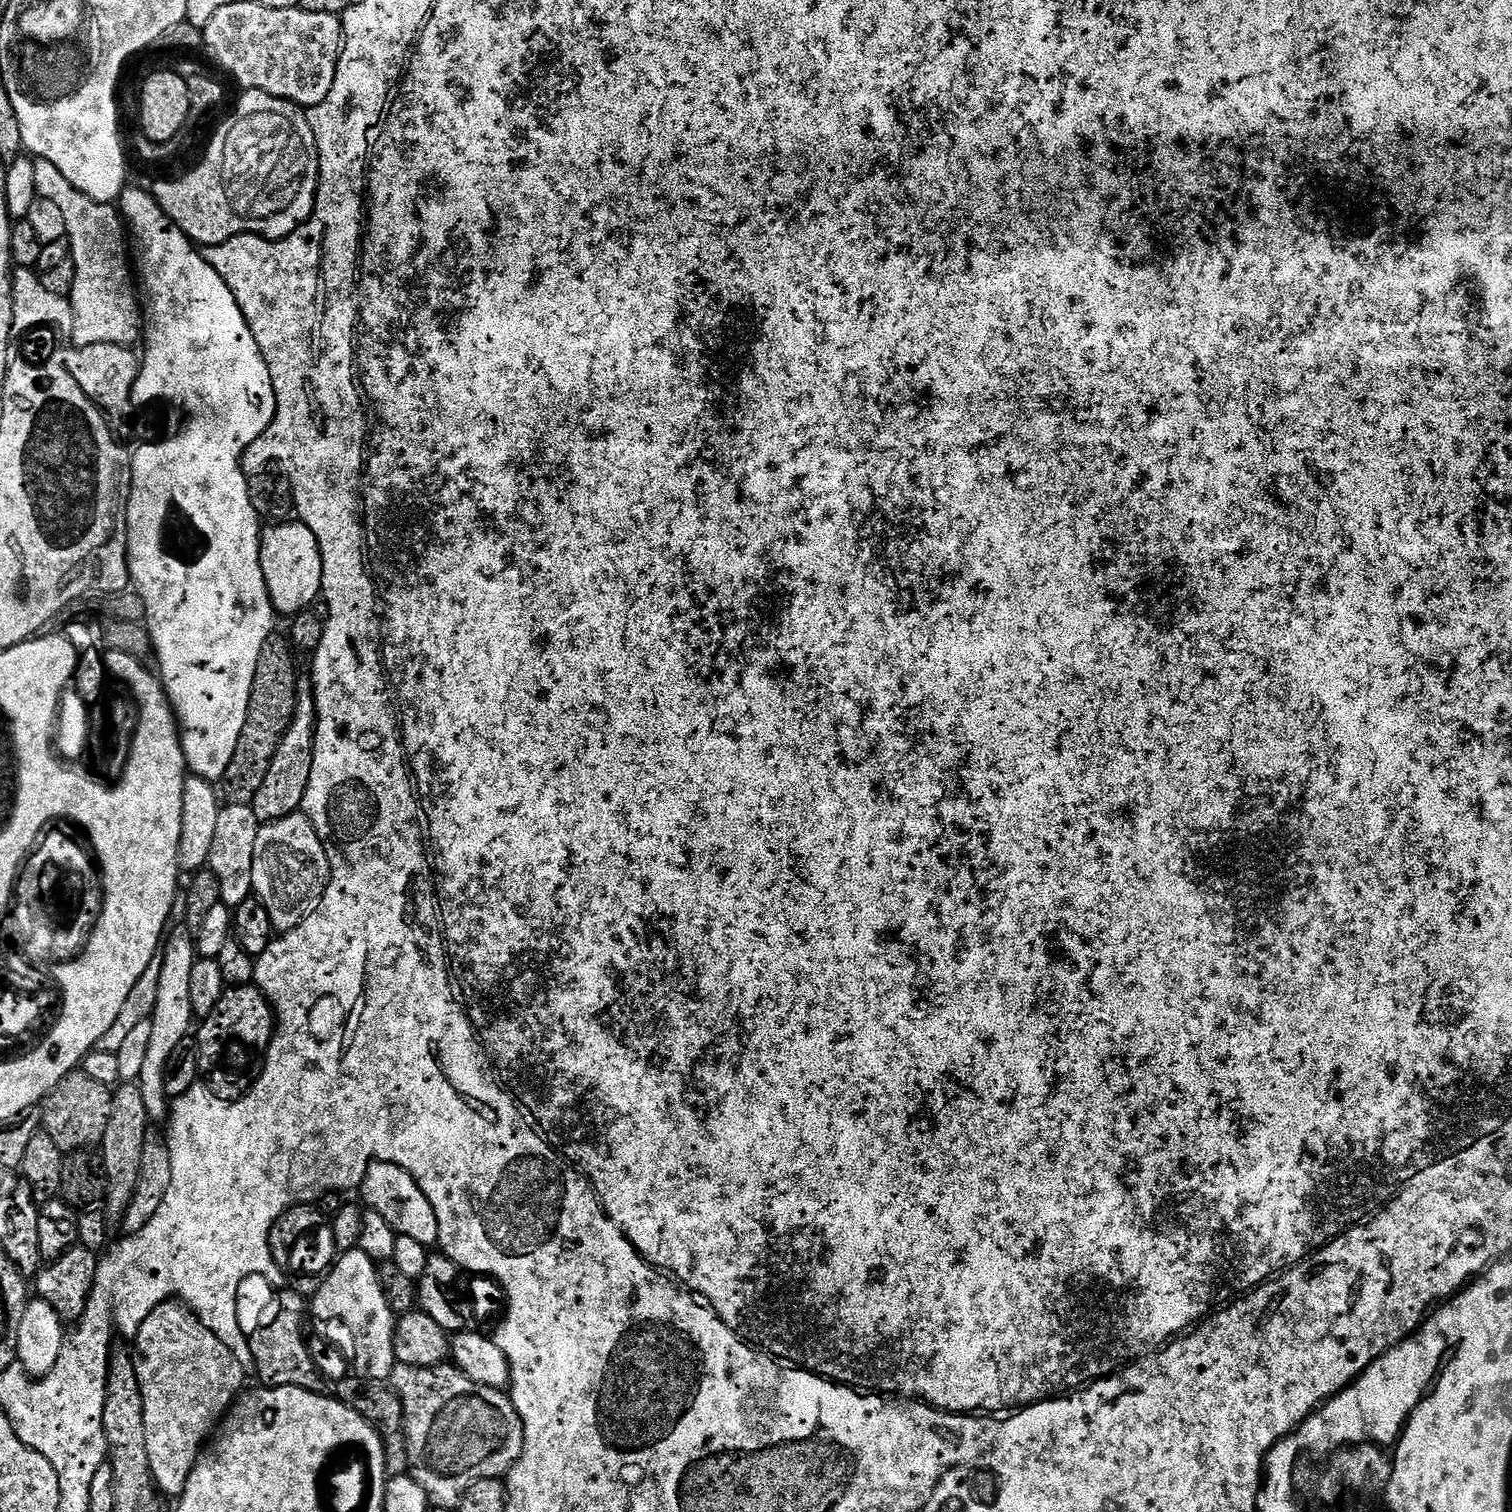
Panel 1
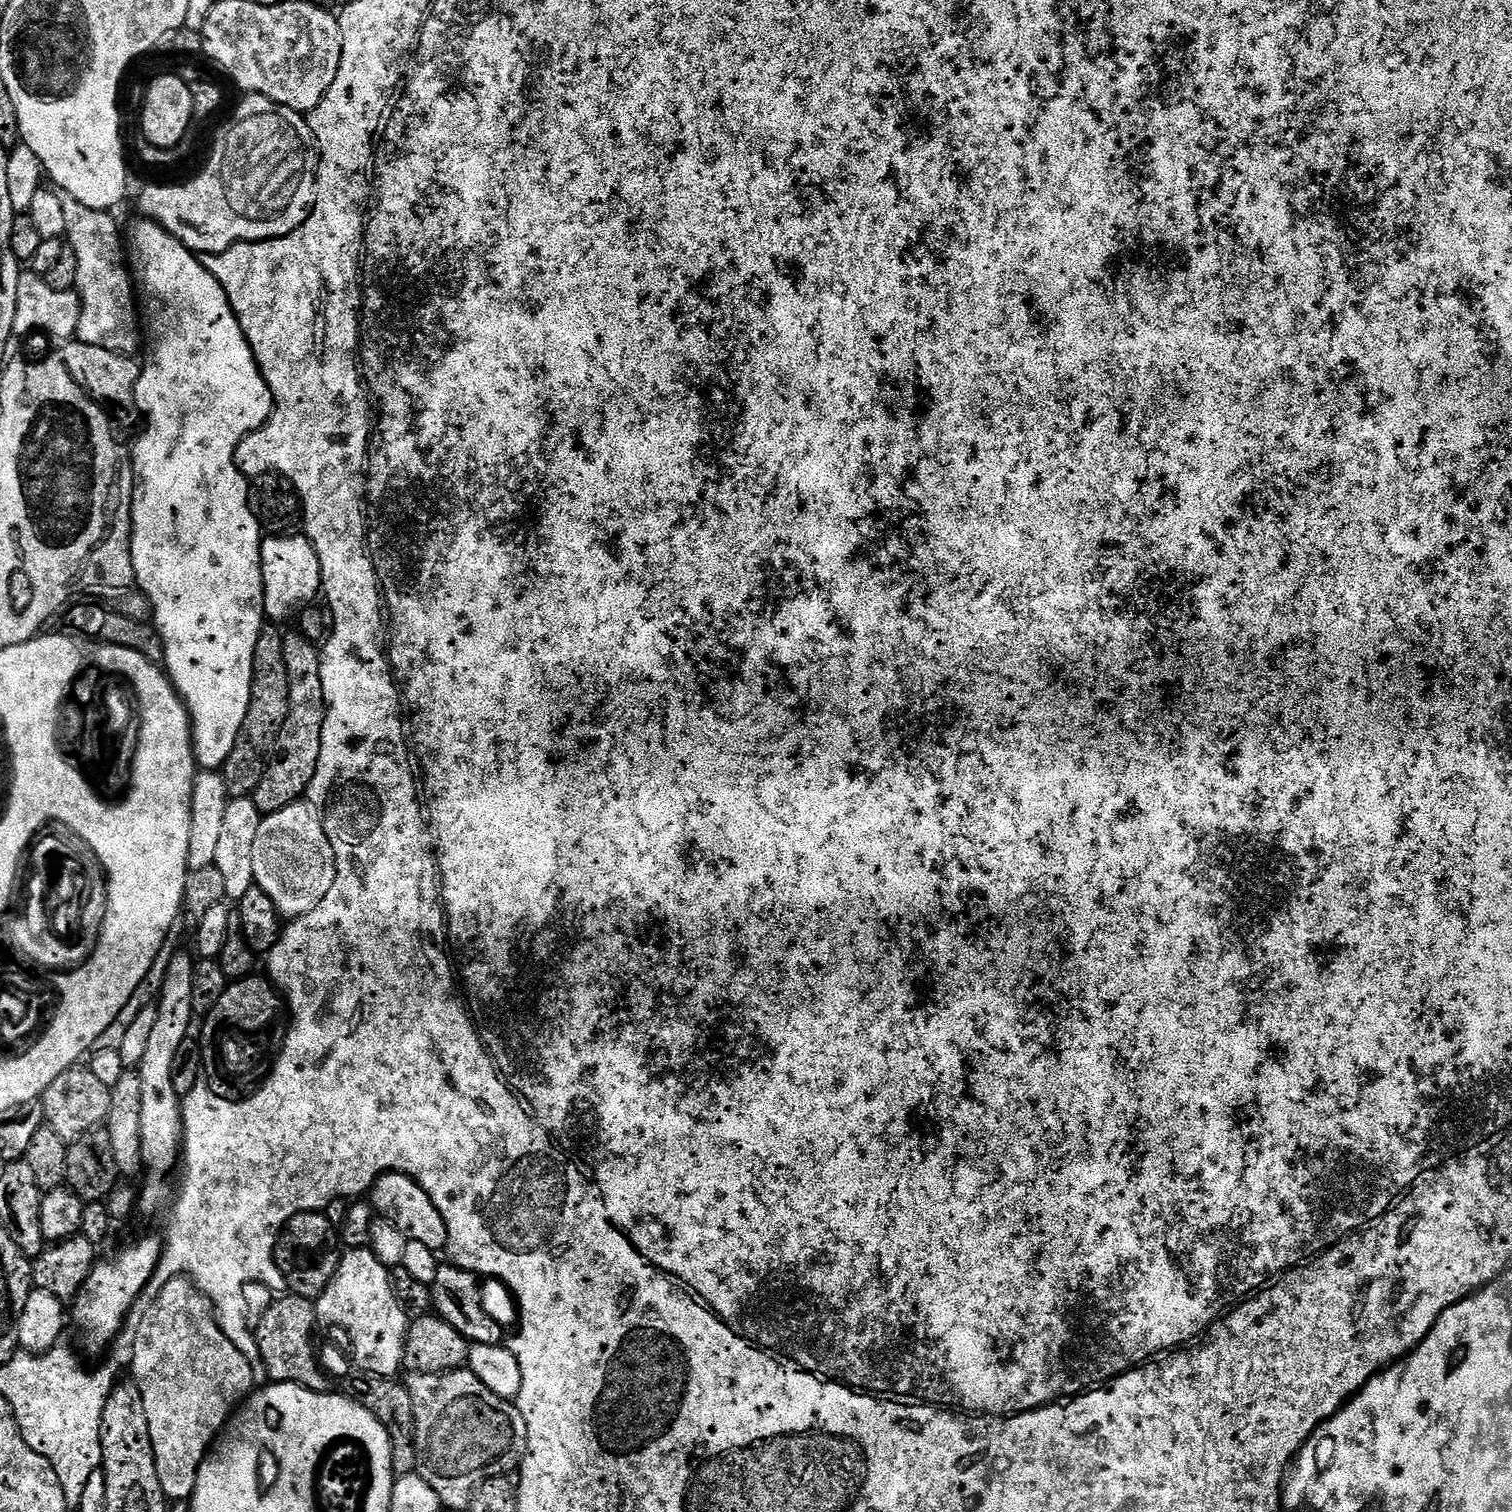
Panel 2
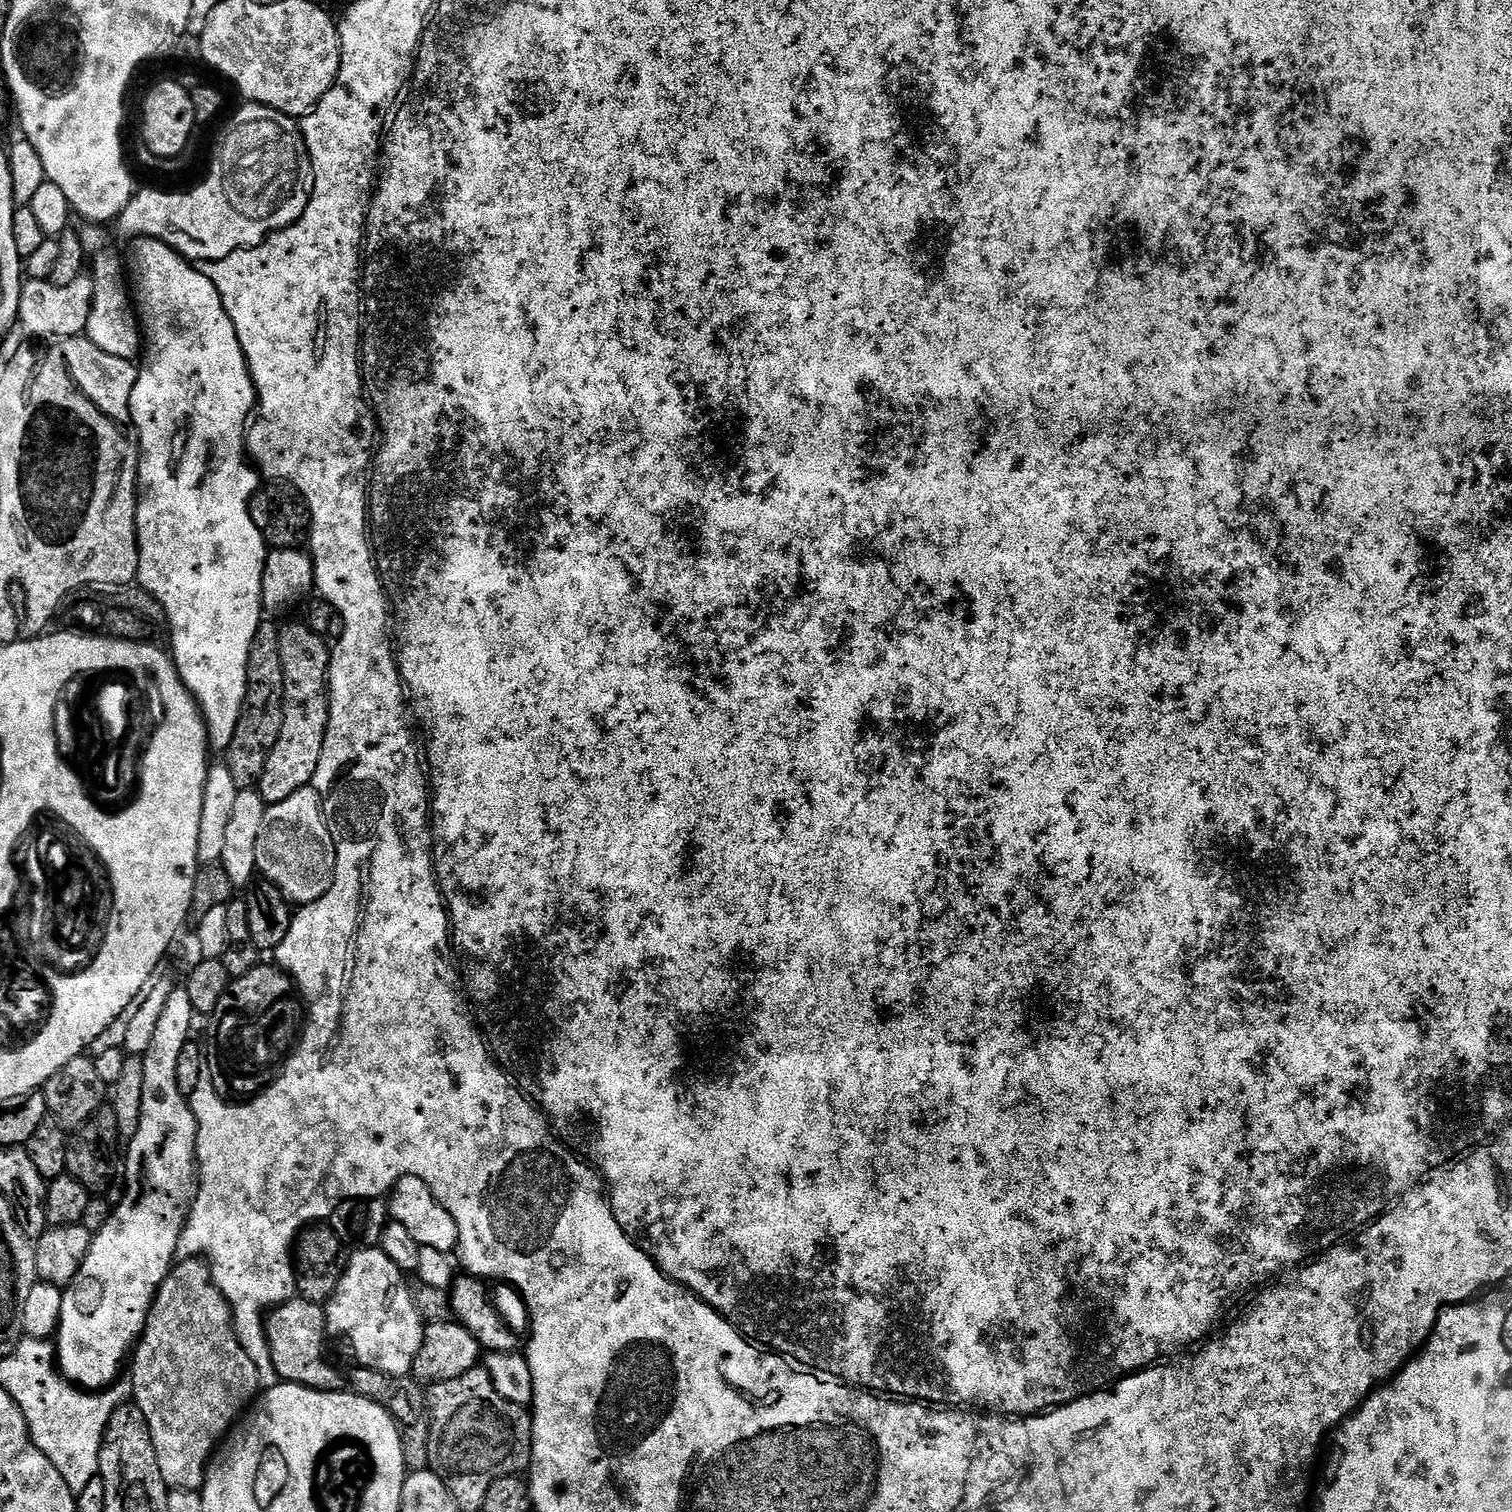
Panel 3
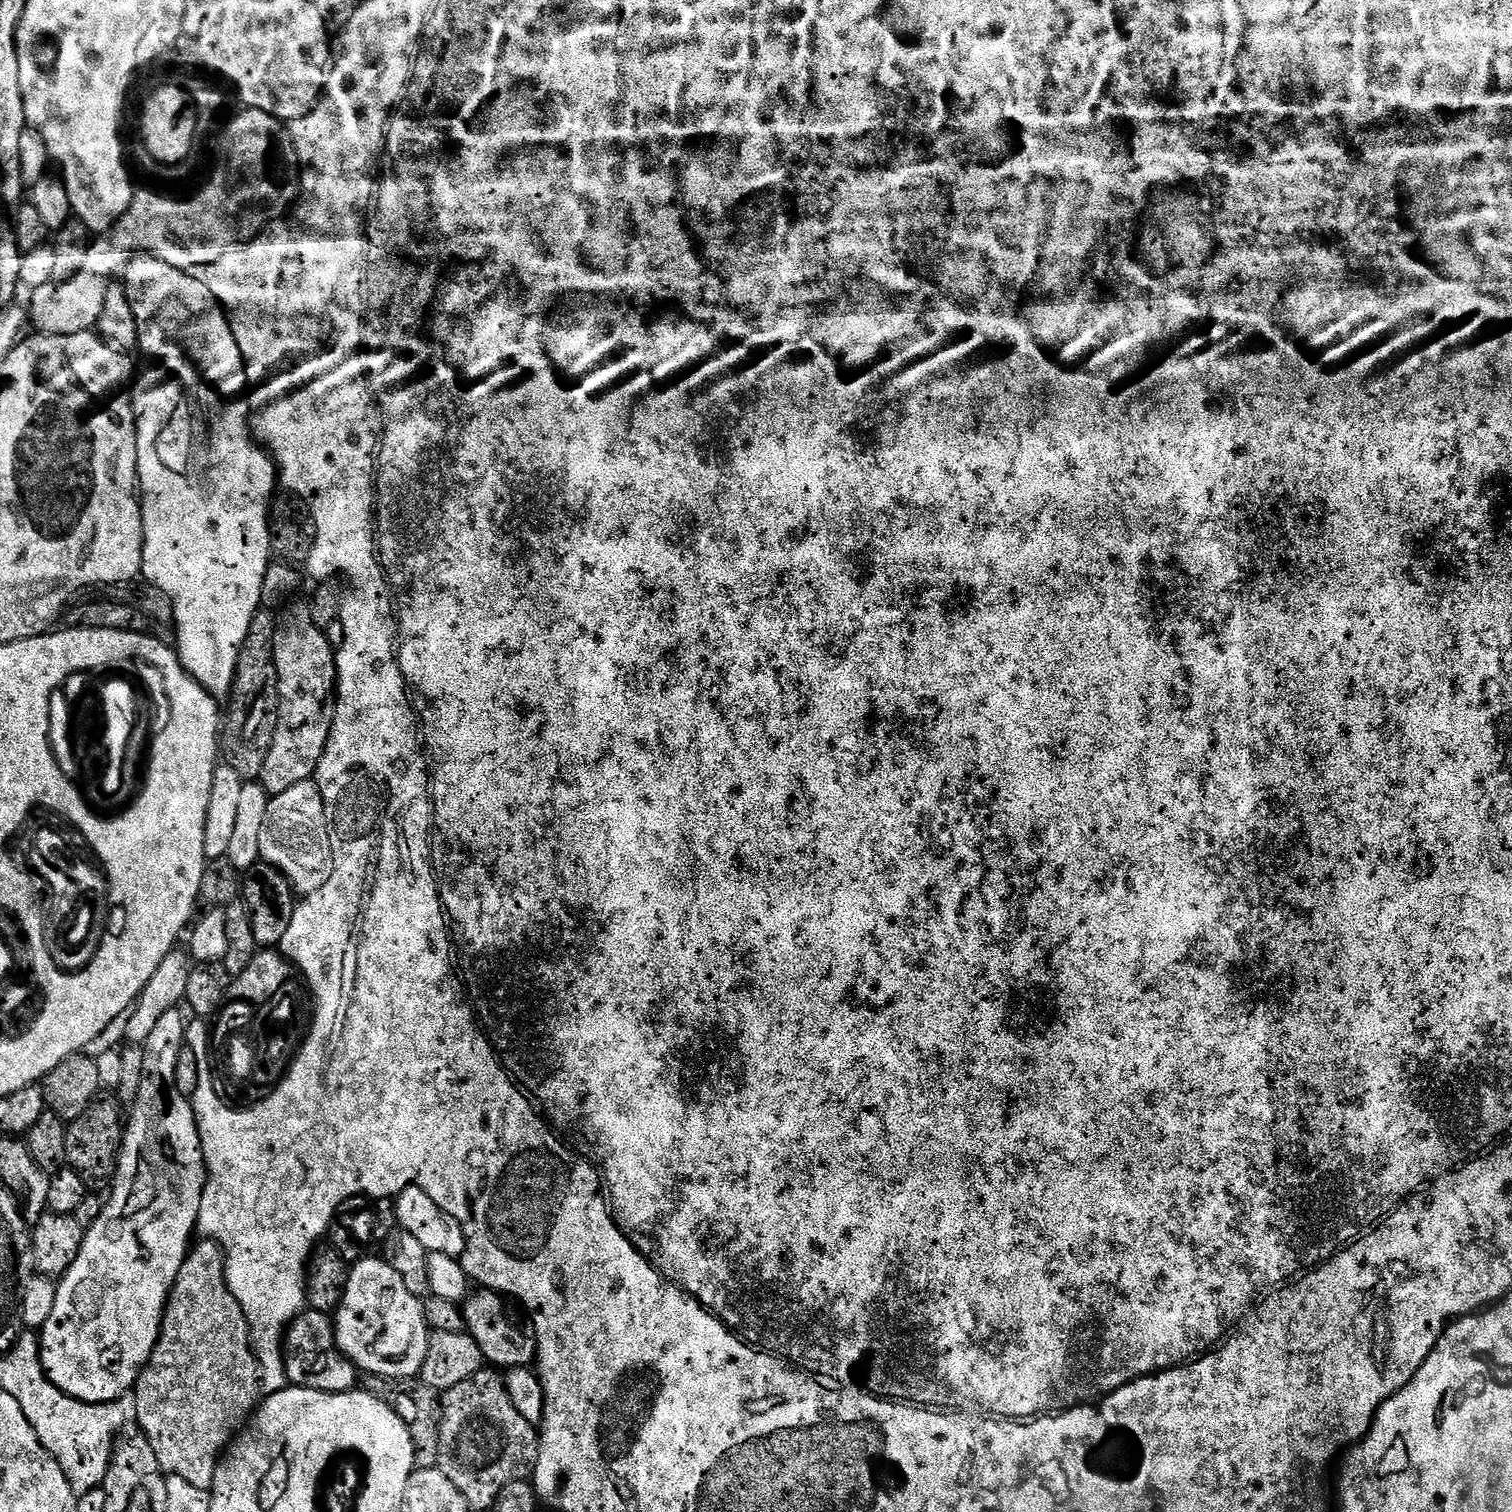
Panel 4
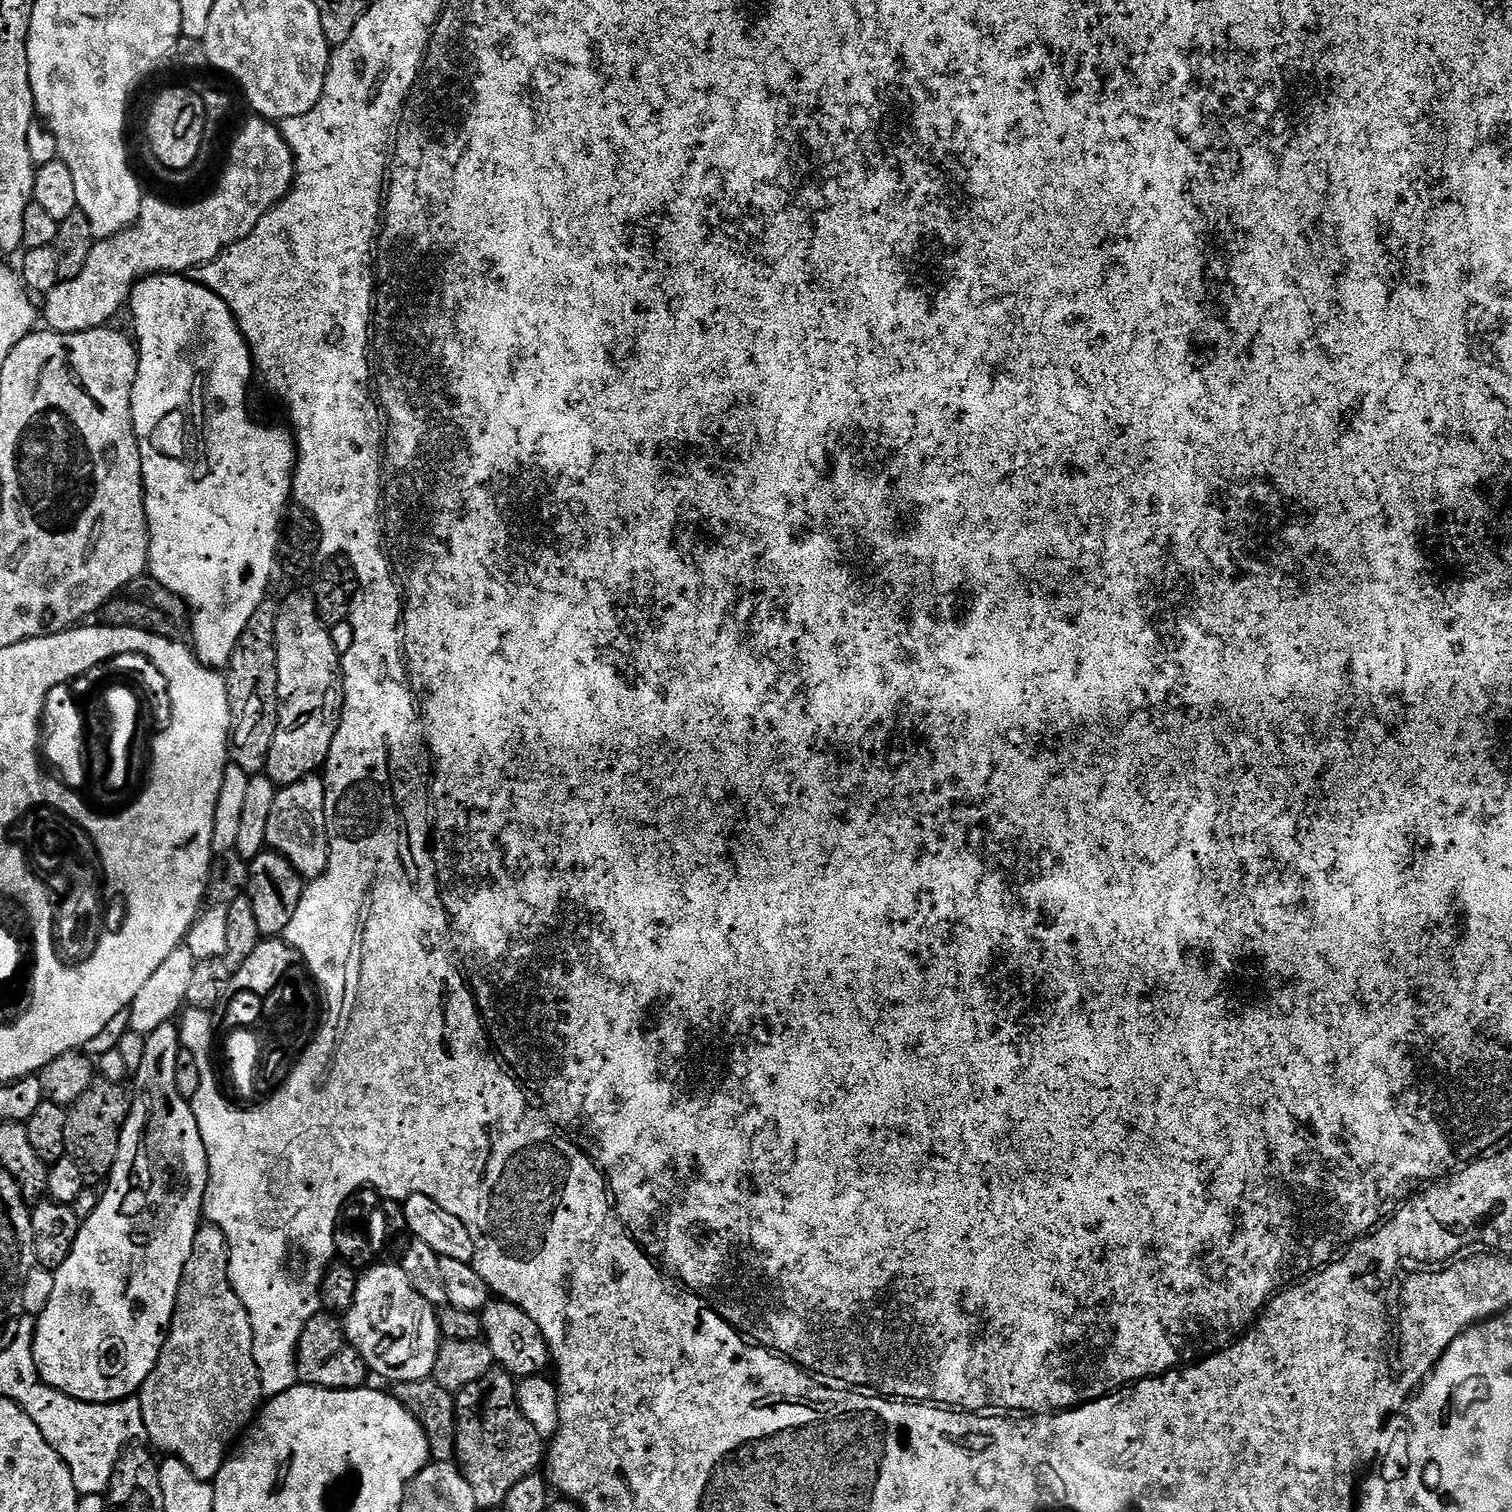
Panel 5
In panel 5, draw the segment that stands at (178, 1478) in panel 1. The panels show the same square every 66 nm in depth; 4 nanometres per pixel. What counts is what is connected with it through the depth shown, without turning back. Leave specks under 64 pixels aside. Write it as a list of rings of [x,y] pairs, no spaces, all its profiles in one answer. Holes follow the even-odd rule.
[[[201,1223],[200,1228],[194,1234],[194,1246],[192,1247],[190,1258],[186,1262],[186,1270],[182,1270],[182,1282],[178,1290],[176,1306],[172,1310],[172,1325],[168,1331],[168,1337],[162,1346],[162,1354],[158,1358],[150,1378],[146,1378],[146,1382],[140,1387],[138,1399],[142,1406],[142,1418],[144,1419],[144,1430],[147,1439],[152,1439],[153,1445],[151,1444],[151,1447],[157,1453],[165,1452],[163,1454],[165,1457],[181,1460],[199,1480],[209,1482],[215,1481],[216,1476],[220,1473],[220,1467],[224,1465],[224,1461],[229,1455],[234,1442],[241,1439],[242,1433],[251,1425],[261,1411],[265,1395],[262,1390],[260,1375],[258,1374],[258,1362],[254,1362],[252,1323],[248,1317],[246,1306],[242,1306],[242,1302],[232,1288],[232,1283],[228,1277],[228,1243],[226,1242],[226,1234],[222,1234],[222,1230],[216,1224]]]

